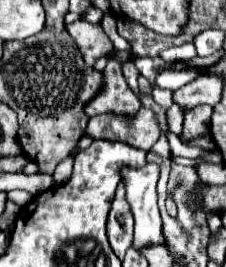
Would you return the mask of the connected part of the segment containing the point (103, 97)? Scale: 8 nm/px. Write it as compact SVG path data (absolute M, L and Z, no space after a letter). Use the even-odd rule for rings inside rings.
M115 49L107 53L107 67L103 69L101 91L85 105L85 115L95 117L103 113L133 117L141 109L141 99L131 91L121 73L121 61L115 59Z

